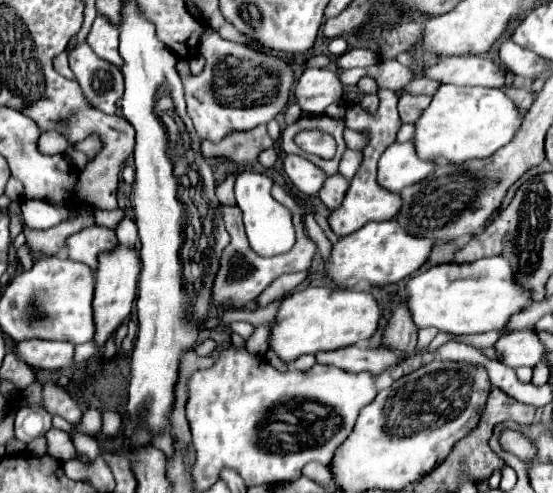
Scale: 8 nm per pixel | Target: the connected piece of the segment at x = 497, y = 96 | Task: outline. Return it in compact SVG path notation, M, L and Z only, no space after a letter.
M442 84L438 92L432 96L430 106L416 120L414 144L420 158L440 158L440 162L466 162L470 158L486 158L488 154L494 154L498 148L506 146L520 130L522 122L524 112L520 112L520 108L500 88Z

